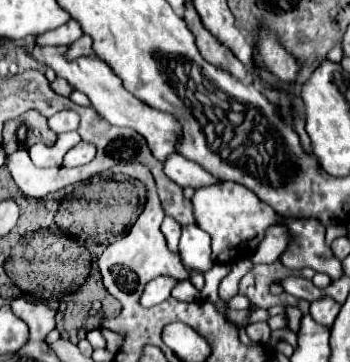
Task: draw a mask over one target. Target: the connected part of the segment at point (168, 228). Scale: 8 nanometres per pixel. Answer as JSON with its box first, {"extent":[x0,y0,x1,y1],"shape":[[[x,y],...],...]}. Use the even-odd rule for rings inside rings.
{"extent":[162,220,180,254],"shape":[[[164,220],[162,222],[162,234],[166,236],[166,242],[168,242],[168,248],[172,252],[178,254],[178,240],[180,240],[180,224],[176,224],[174,220]]]}

